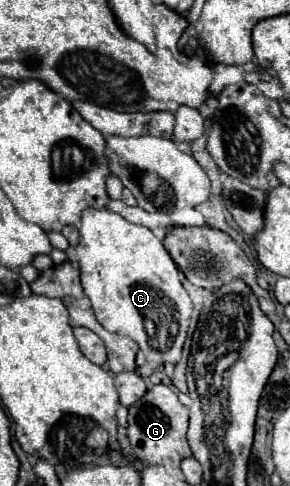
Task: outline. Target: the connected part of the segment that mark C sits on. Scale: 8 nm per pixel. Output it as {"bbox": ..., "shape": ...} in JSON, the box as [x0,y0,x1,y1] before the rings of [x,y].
{"bbox":[75,208,193,366],"shape":[[[85,208],[85,212],[81,212],[79,232],[81,240],[75,246],[75,256],[81,270],[81,286],[85,296],[91,300],[97,322],[109,332],[133,338],[151,366],[179,362],[193,304],[179,280],[179,270],[165,250],[163,242],[155,238],[149,228],[127,222],[123,216],[107,208]]]}

